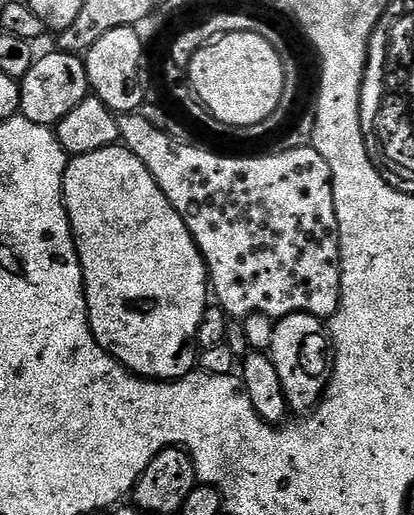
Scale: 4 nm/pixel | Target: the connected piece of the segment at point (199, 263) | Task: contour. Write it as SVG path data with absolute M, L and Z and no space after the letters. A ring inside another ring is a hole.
M123 144L102 148L98 152L75 155L69 161L64 173L64 203L66 204L68 219L72 225L72 235L76 238L76 251L80 257L82 272L84 273L84 295L88 305L90 328L101 348L120 361L127 370L140 375L142 378L171 380L173 378L184 378L193 373L198 366L198 347L196 344L198 324L202 324L202 312L210 305L208 266L204 263L200 249L196 247L196 242L190 236L186 224L182 224L182 216L178 216L178 212L174 212L170 200L166 200L166 196L162 192L162 188L158 188L154 176L150 176L146 164L142 164L142 160L138 160L138 156L134 156L134 152L127 150Z

